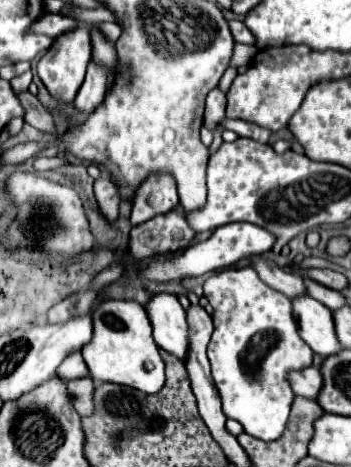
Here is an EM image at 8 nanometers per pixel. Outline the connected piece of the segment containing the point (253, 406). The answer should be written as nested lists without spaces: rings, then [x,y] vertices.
[[[253,267],[225,269],[211,275],[205,285],[205,297],[213,307],[213,337],[207,347],[207,357],[211,361],[211,373],[223,401],[223,413],[243,425],[245,433],[261,441],[275,441],[283,435],[291,405],[293,389],[289,385],[289,373],[301,371],[313,363],[313,351],[297,333],[297,323],[293,319],[291,301],[265,285]]]

